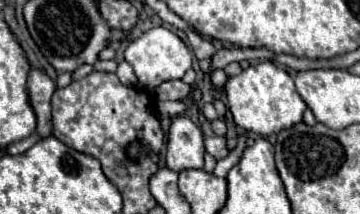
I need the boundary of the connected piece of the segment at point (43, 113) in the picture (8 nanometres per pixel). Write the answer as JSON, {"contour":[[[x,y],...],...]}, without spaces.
{"contour":[[[31,67],[29,79],[27,79],[27,93],[29,93],[29,103],[35,111],[37,117],[37,133],[41,137],[51,135],[51,97],[55,91],[55,83],[39,69]]]}

